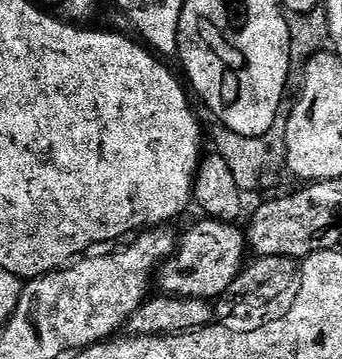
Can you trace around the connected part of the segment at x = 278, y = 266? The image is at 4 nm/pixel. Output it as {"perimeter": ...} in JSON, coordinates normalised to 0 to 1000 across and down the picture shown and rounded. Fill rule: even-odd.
{"perimeter":[[[749,716],[743,727],[713,738],[693,780],[681,780],[681,791],[670,791],[664,811],[626,844],[629,886],[667,919],[746,919],[825,880],[868,830],[880,741],[865,721]]]}

